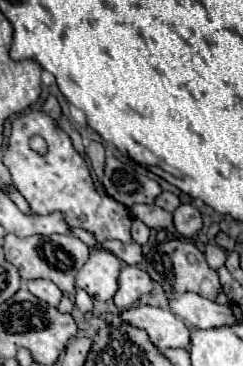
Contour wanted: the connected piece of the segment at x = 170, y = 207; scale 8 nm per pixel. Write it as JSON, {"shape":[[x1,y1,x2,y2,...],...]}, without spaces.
{"shape":[[162,192,158,198,156,198,156,206,168,210,168,212,174,212,178,206,180,206,180,200,176,194,172,192]]}

